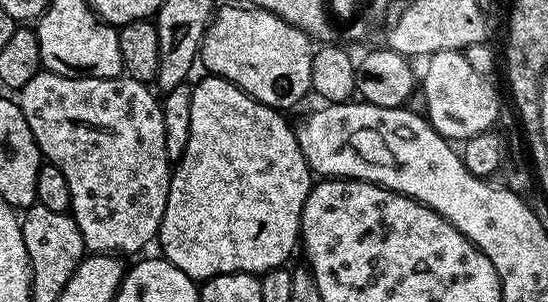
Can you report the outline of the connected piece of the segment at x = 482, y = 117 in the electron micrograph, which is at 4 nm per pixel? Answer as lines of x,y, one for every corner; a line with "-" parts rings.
455,49
454,51
438,51
427,58
428,65
422,69
422,93
424,89
424,105
426,116
430,124
447,137
449,142
463,143
466,139
470,139
479,133
487,133
497,124
502,102
496,94
496,89
491,84
489,78
478,75
478,71
474,71
474,67
470,67
470,62
466,60
463,51

